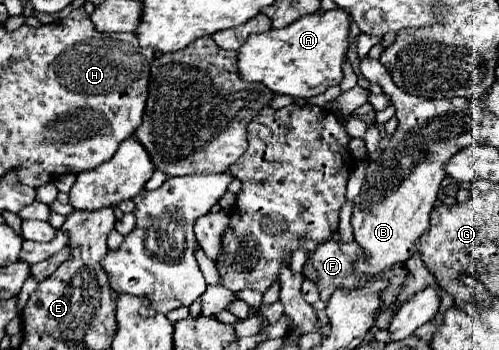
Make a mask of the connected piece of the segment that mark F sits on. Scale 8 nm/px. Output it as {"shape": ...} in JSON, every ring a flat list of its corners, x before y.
{"shape":[[335,230,331,240,319,244,315,252,307,258,303,266,303,276,313,280,319,298,327,302,335,288,355,288,361,284,353,270,359,246,355,242,339,242,339,232]]}

